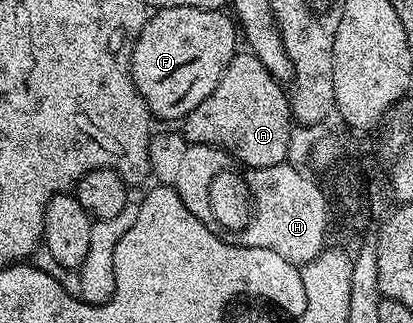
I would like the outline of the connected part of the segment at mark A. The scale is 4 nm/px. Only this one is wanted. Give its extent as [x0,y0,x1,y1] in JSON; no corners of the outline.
[180,53,292,169]

